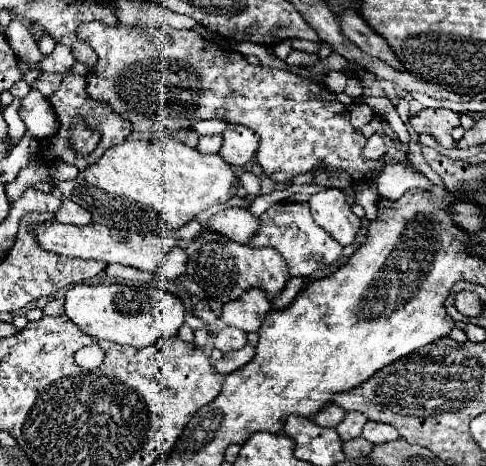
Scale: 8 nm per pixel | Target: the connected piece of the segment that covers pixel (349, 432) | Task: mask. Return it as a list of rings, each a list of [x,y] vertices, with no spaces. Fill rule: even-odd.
[[[346,412],[346,420],[342,420],[342,424],[338,424],[338,434],[342,440],[350,440],[350,438],[358,438],[362,434],[362,426],[366,424],[366,416],[362,416],[362,412]]]

